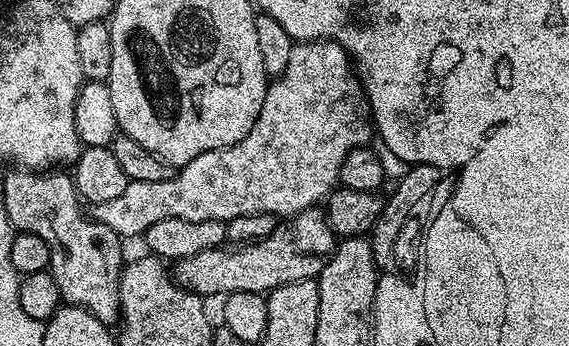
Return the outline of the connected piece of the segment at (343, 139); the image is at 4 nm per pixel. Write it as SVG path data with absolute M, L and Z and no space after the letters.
M324 39L319 41L302 41L294 44L286 69L283 70L280 76L274 76L268 82L265 98L263 99L263 107L259 111L259 119L255 119L251 131L247 131L247 135L243 139L239 139L239 143L235 143L231 147L207 151L203 155L191 159L191 163L180 166L177 174L171 179L163 179L163 183L139 183L138 181L131 181L127 191L122 191L117 198L110 199L107 203L99 203L92 206L91 216L94 221L111 227L111 231L115 231L117 236L122 239L128 239L128 237L140 238L147 231L147 227L151 227L151 223L159 223L159 219L191 219L192 221L215 219L216 221L228 223L234 221L236 217L255 215L256 213L274 213L278 219L288 219L305 209L310 209L318 203L324 202L325 198L333 192L338 184L337 176L343 167L343 159L347 159L347 155L351 150L368 146L372 142L369 140L374 140L374 137L375 126L369 112L369 99L365 95L365 88L361 85L361 78L355 72L354 62L349 54L346 53L345 48L337 41L326 41Z

